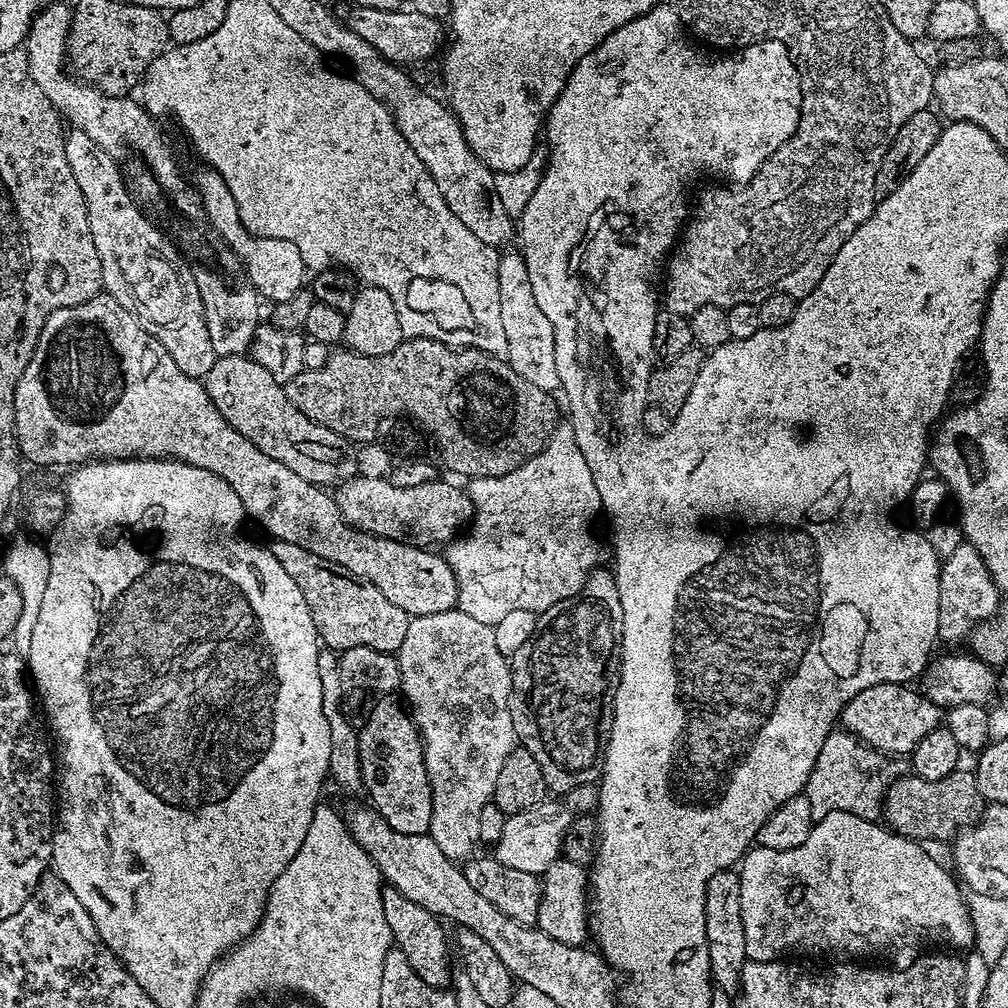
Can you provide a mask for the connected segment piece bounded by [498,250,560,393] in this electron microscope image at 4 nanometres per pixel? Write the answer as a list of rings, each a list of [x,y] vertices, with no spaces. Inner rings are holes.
[[[519,251],[504,252],[498,262],[498,294],[502,298],[502,327],[506,330],[506,359],[508,365],[526,382],[538,386],[538,390],[555,393],[560,388],[558,366],[554,362],[554,326],[550,326],[550,318],[542,314],[538,301],[534,299],[534,290],[530,286],[530,270],[526,270],[526,262]]]

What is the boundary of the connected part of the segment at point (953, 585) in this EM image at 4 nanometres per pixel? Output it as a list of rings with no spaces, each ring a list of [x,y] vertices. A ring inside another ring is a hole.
[[[965,543],[952,556],[943,557],[940,566],[940,593],[938,594],[938,626],[939,639],[960,640],[969,635],[976,625],[988,620],[996,613],[1002,599],[990,570],[986,570],[986,562],[974,546]]]

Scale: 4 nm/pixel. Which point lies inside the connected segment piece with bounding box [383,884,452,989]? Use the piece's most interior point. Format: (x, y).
(417, 932)

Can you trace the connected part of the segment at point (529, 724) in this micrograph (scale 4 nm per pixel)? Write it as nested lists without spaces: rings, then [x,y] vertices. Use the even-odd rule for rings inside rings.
[[[597,566],[578,594],[539,613],[536,633],[522,642],[510,657],[510,718],[514,722],[519,747],[530,750],[538,766],[542,766],[549,793],[563,794],[574,790],[574,786],[596,784],[604,771],[604,749],[608,746],[612,729],[616,688],[620,685],[621,638],[622,598],[618,598],[616,577],[604,566]]]

